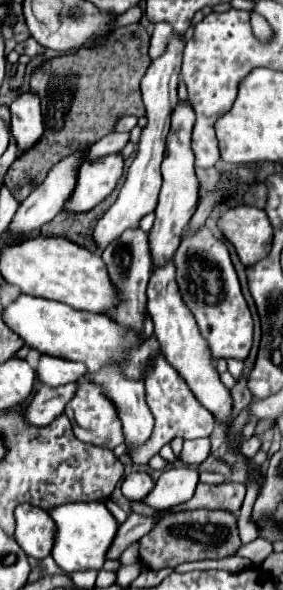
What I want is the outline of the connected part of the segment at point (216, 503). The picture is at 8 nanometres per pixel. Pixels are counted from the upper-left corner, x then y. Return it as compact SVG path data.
M223 482L223 484L197 484L197 490L191 500L185 504L179 504L175 510L193 510L193 508L207 508L207 510L229 510L229 512L239 512L241 502L245 498L245 484L237 482Z

